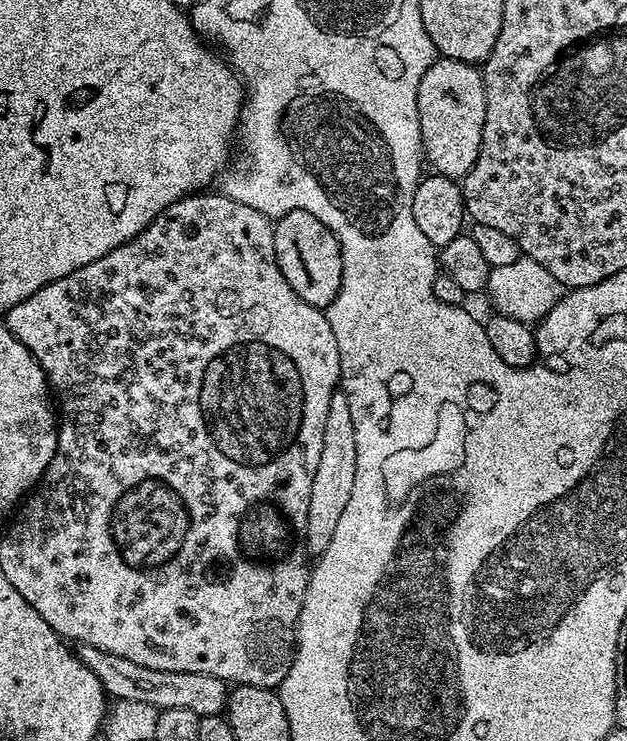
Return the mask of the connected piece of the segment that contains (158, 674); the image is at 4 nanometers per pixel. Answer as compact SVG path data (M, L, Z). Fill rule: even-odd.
M89 644L81 645L76 655L84 665L102 682L105 693L113 701L150 702L155 708L166 710L190 710L201 716L218 716L225 711L228 702L229 685L214 674L199 674L194 671L152 670L138 662L127 661L116 654L98 650Z

